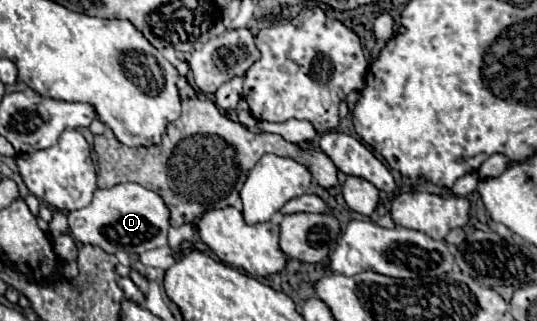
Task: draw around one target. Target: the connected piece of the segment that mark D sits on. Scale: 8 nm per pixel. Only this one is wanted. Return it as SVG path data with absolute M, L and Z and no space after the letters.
M133 182L117 184L107 190L97 188L93 202L81 210L69 212L67 218L69 230L75 240L79 240L81 244L99 246L109 254L115 254L119 250L141 254L145 250L167 246L169 208L161 200L161 196L157 196L157 192L151 192Z

